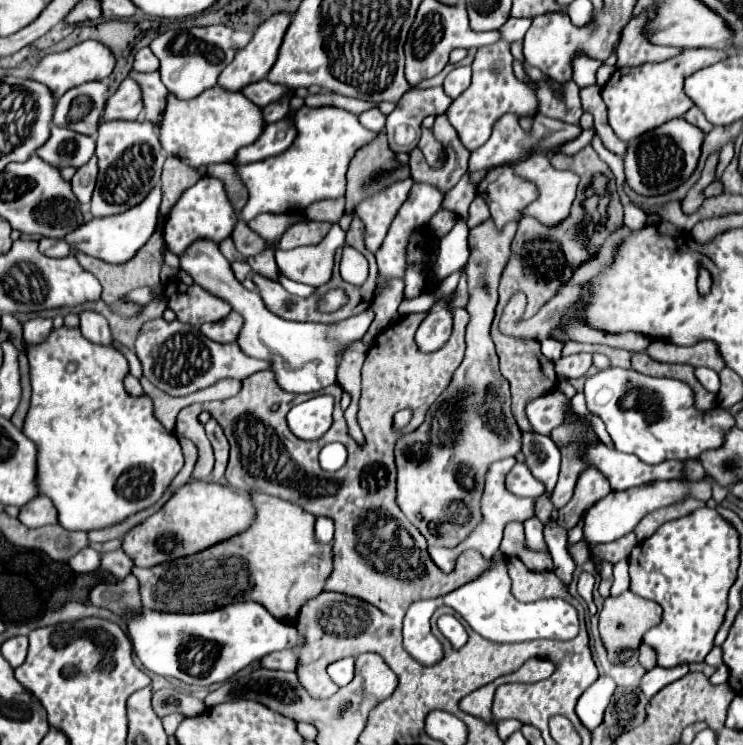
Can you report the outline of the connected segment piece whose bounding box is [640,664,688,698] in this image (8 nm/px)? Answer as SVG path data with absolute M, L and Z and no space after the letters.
M680 664L678 668L660 668L660 666L656 666L656 668L652 668L652 670L646 672L646 676L644 676L642 682L640 682L640 688L642 688L642 692L644 692L648 698L652 698L652 696L658 694L664 686L680 680L686 672L688 672L688 664Z

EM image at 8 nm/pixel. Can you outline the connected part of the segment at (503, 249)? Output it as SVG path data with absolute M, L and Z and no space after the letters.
M492 220L470 230L468 246L470 258L464 266L468 278L468 314L470 322L466 326L466 354L458 370L454 372L448 390L444 390L438 400L430 406L424 424L400 438L396 442L396 466L398 466L398 506L406 512L406 518L424 534L430 546L456 548L466 536L482 522L480 500L484 492L484 480L490 464L516 456L522 450L522 432L510 412L510 386L500 374L498 356L494 352L494 342L490 338L490 324L494 320L494 308L498 302L498 280L510 256L510 242L516 234L516 224L506 224L506 228L496 228Z

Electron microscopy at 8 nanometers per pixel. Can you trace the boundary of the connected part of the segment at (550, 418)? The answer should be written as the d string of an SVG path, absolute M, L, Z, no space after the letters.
M554 390L538 400L532 400L526 406L526 414L530 424L534 424L534 430L542 434L542 428L558 428L566 422L568 406L568 398L560 390Z

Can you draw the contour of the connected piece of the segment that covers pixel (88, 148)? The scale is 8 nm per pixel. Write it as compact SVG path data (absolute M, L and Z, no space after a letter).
M52 126L52 136L48 138L48 144L38 150L38 156L60 170L68 164L80 168L92 158L94 146L96 144L92 136L82 136L78 132L70 132L68 128Z

